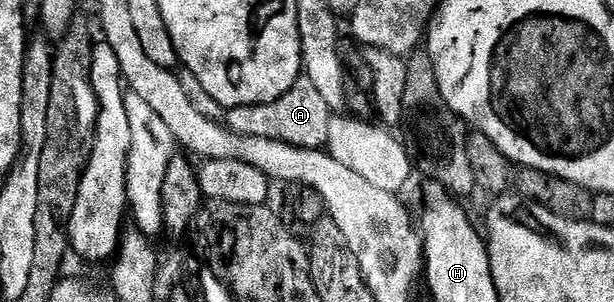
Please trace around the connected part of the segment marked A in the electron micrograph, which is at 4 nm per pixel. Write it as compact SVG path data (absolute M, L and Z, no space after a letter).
M305 74L280 98L263 104L240 106L231 108L225 113L224 123L236 134L244 134L252 138L270 138L276 142L291 144L297 148L325 149L328 144L329 120L332 117L328 103L323 95L312 86L312 82Z

